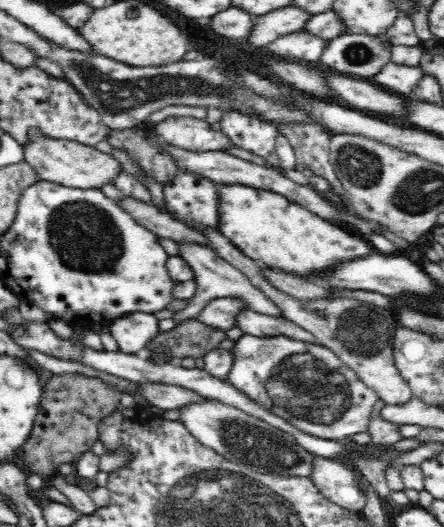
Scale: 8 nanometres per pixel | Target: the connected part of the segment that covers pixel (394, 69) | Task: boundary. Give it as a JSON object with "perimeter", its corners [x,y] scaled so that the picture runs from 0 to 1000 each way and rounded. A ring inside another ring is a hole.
{"perimeter":[[[876,118],[856,135],[831,152],[849,156],[865,171],[887,175],[890,178],[912,178],[926,182],[926,171],[939,163],[939,157],[957,144],[957,135],[944,125],[917,125]]]}

